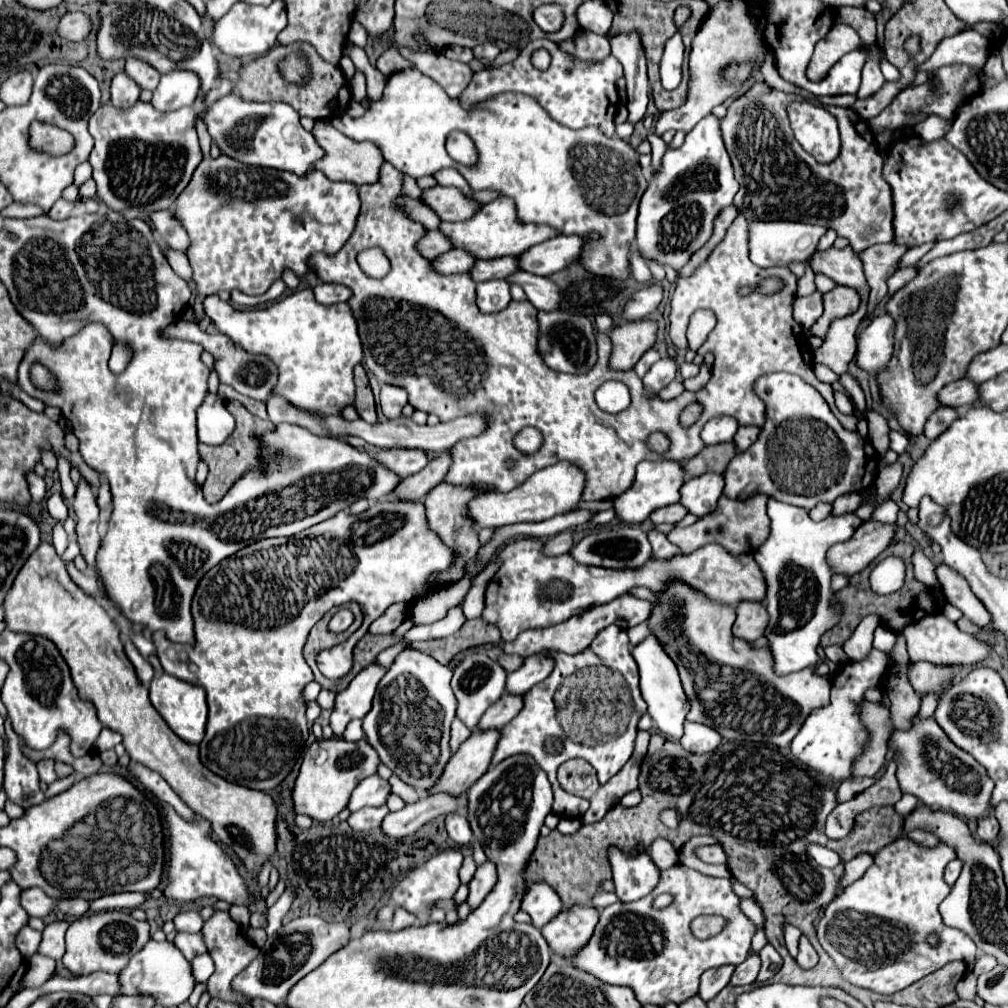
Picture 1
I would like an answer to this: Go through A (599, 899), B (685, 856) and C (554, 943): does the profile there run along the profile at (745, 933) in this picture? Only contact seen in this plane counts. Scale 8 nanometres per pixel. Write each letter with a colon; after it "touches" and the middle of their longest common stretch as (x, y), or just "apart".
A: touches (608, 905)
B: touches (689, 867)
C: touches (590, 938)

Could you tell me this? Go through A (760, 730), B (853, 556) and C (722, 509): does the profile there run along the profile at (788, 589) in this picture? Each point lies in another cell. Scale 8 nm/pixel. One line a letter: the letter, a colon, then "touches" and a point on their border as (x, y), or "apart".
A: touches (787, 673)
B: touches (837, 543)
C: touches (769, 525)

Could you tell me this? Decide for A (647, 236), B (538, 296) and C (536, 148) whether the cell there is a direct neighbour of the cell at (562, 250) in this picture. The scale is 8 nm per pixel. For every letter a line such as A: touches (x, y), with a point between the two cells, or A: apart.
A: apart
B: touches (532, 273)
C: touches (580, 242)

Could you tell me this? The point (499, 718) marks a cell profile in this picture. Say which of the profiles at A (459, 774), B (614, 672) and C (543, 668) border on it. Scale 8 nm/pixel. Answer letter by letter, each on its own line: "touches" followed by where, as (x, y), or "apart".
A: touches (486, 730)
B: touches (515, 715)
C: touches (513, 694)

